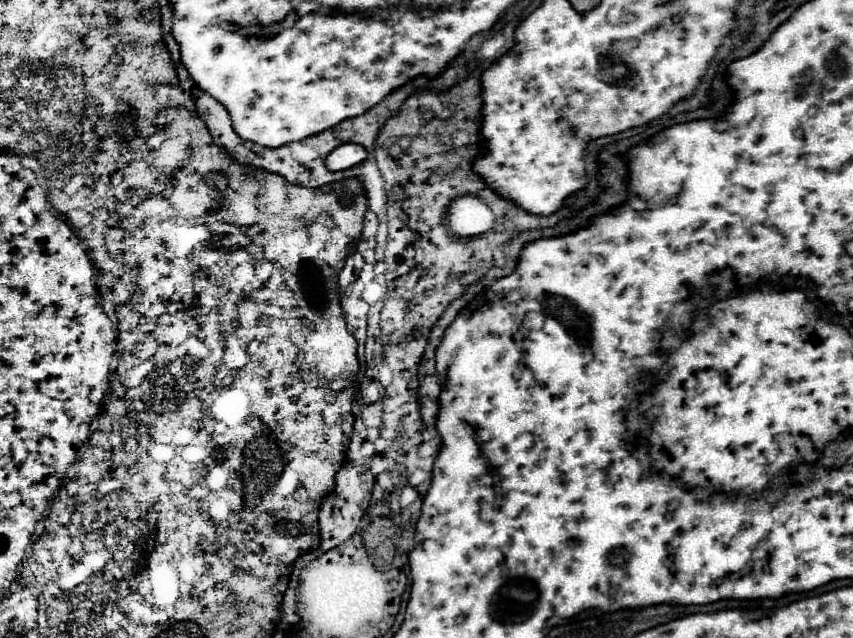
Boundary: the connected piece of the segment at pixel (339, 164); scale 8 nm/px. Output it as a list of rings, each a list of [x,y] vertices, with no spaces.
[[[344,143],[342,147],[336,147],[326,159],[326,167],[330,171],[344,171],[344,169],[350,169],[358,163],[362,163],[366,159],[368,151],[362,147],[362,145],[356,145],[356,143]]]

